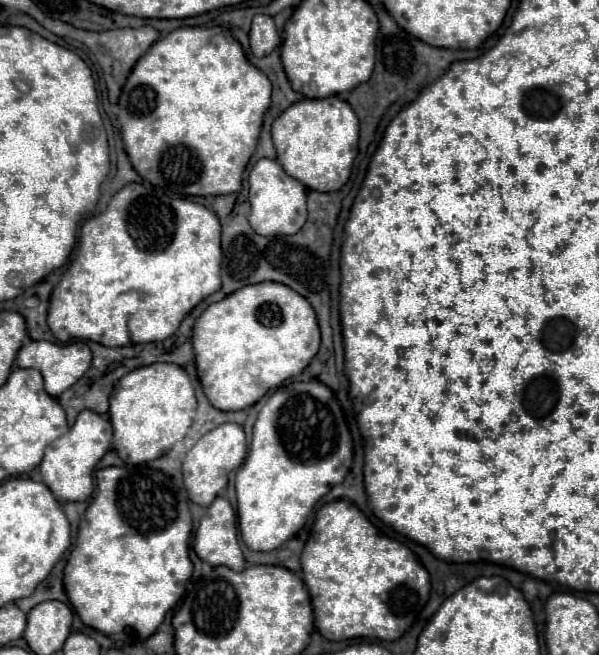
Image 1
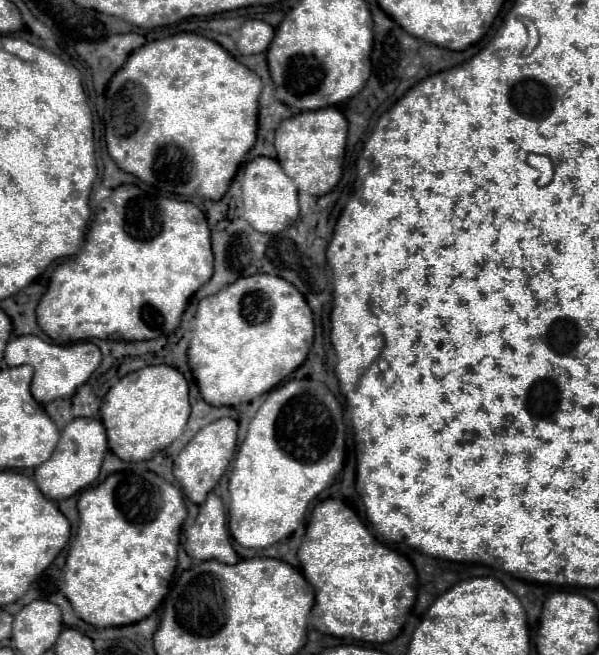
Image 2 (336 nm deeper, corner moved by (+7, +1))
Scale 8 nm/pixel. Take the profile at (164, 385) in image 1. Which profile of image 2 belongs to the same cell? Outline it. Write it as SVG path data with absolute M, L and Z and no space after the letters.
M145 366L137 372L123 376L103 398L100 417L105 426L108 447L125 462L141 462L153 458L177 440L187 424L189 388L187 380L177 368L171 366Z

